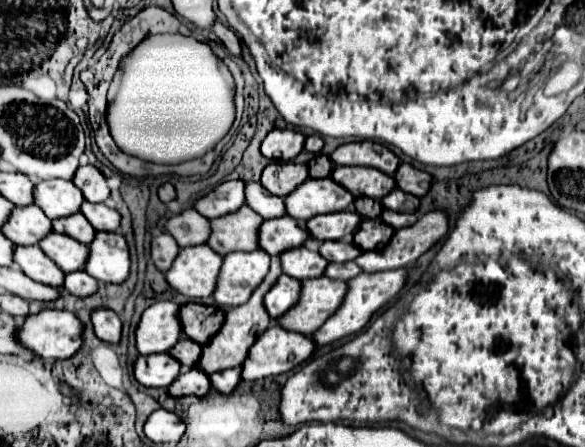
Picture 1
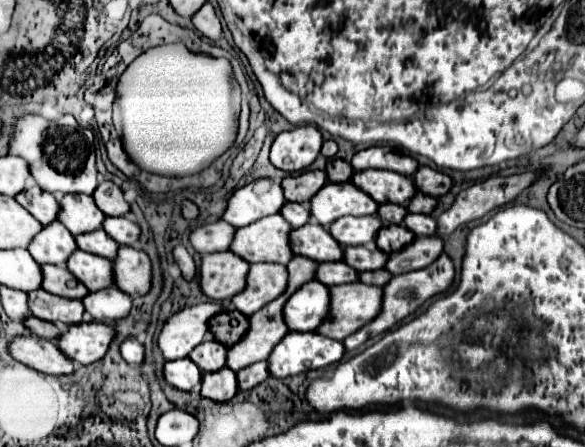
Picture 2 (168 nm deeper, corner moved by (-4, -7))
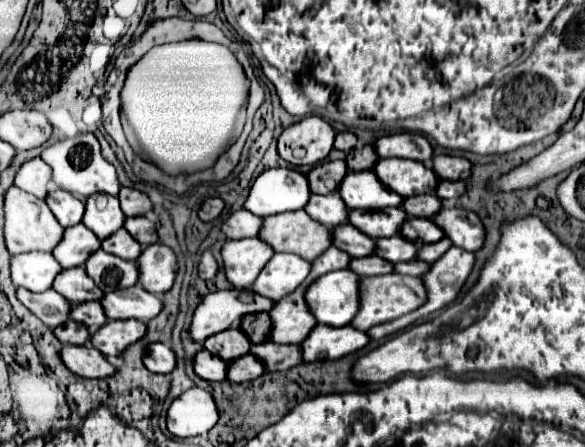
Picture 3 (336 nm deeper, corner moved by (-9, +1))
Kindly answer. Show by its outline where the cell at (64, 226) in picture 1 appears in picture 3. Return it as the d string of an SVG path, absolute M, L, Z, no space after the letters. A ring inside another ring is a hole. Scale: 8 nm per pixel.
M118 229L114 235L102 241L102 249L126 261L138 261L142 255L142 245L126 229Z

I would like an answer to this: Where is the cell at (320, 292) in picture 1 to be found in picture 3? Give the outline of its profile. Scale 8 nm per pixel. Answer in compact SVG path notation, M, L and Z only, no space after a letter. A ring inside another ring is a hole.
M398 273L364 277L362 279L362 305L360 305L360 311L358 311L356 319L352 321L352 325L356 329L368 331L374 325L402 317L402 315L422 307L424 303L426 303L426 287L420 277L408 277L408 275L398 275Z

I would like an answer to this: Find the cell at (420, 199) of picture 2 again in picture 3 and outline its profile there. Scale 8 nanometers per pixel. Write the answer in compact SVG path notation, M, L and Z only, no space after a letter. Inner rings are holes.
M440 181L436 187L436 195L440 199L456 199L466 191L466 181Z

